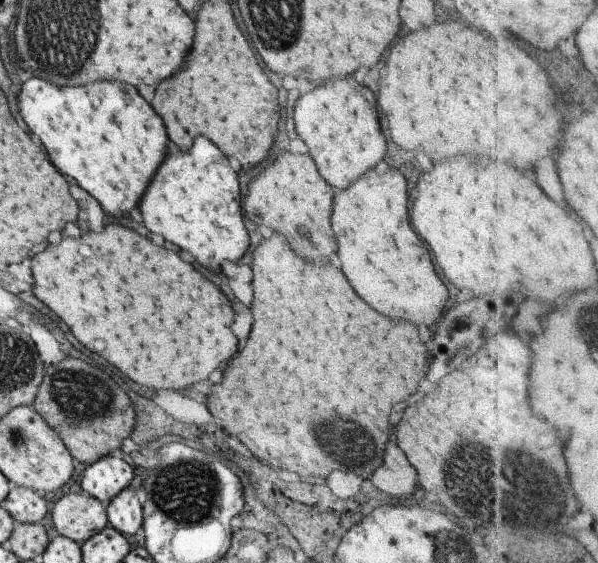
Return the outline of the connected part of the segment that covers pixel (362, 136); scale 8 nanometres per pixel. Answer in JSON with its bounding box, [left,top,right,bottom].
[294,78,386,192]

